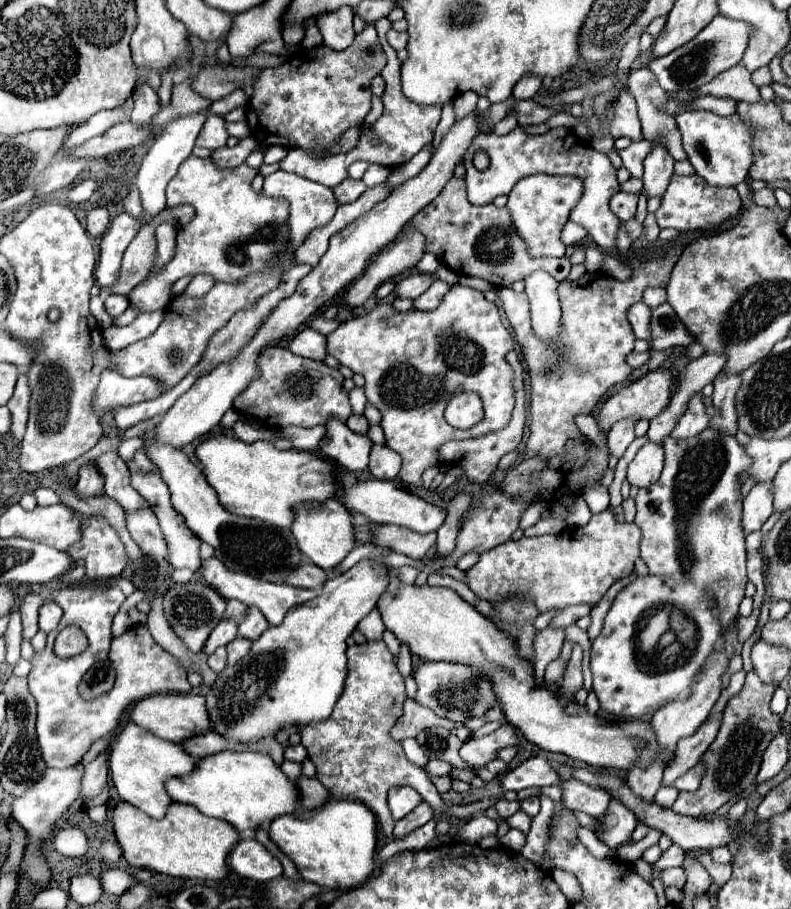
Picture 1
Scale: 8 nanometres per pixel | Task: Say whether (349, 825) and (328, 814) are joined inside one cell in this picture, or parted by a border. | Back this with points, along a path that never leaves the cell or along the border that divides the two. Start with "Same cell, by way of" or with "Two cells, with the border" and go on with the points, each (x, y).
Same cell, by way of (349, 823)

